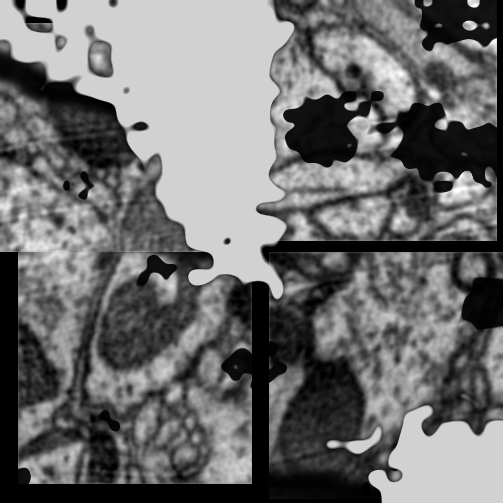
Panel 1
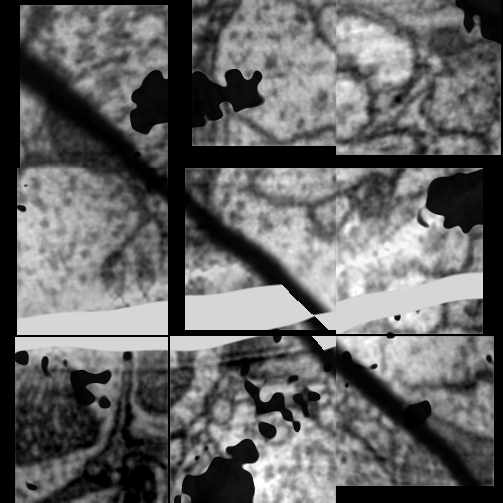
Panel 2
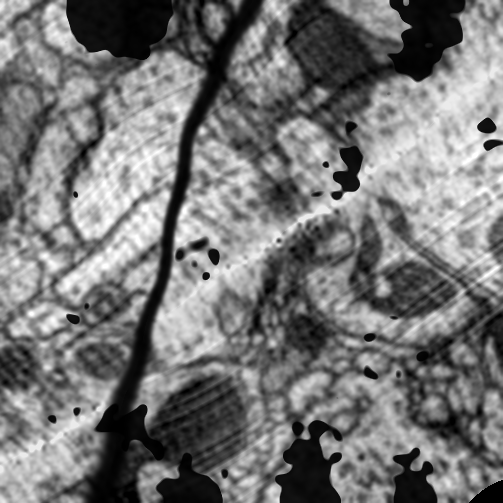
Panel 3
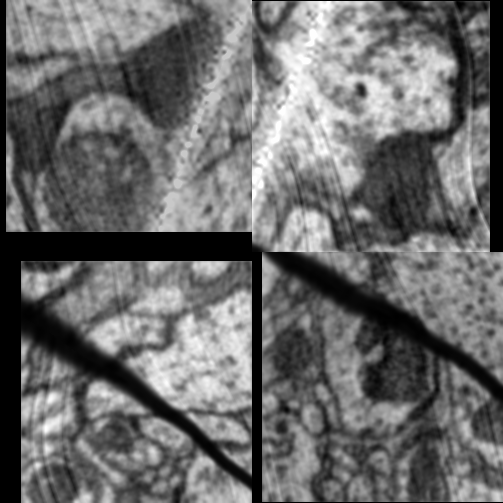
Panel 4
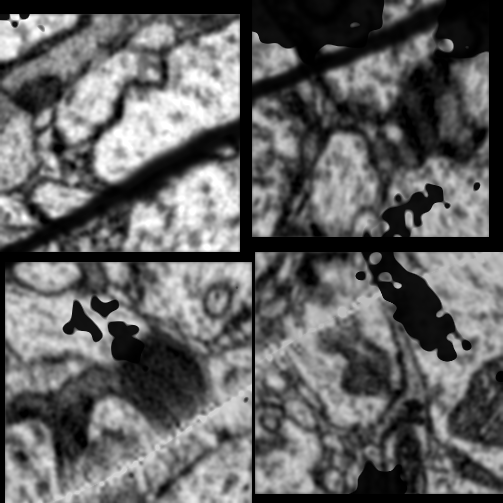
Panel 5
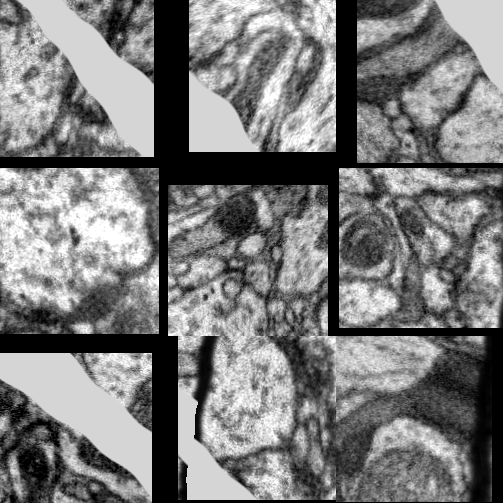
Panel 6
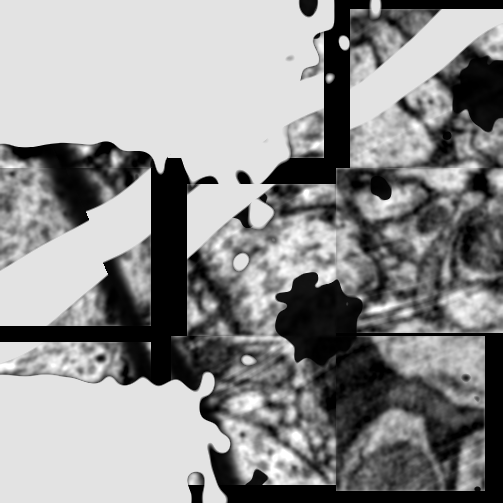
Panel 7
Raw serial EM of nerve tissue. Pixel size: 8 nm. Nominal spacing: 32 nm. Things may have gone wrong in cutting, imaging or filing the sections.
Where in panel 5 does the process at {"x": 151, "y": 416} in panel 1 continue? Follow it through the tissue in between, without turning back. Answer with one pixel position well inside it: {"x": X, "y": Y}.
{"x": 372, "y": 454}

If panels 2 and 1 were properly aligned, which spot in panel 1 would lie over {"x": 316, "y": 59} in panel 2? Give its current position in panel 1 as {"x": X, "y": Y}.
{"x": 314, "y": 83}

